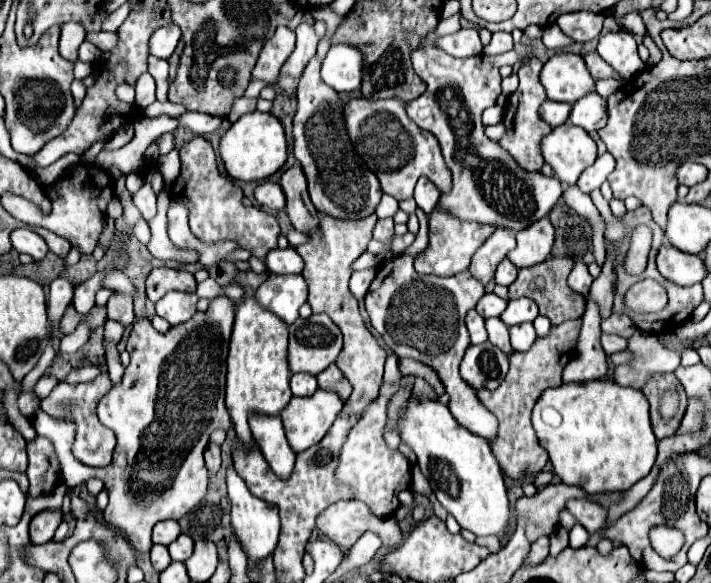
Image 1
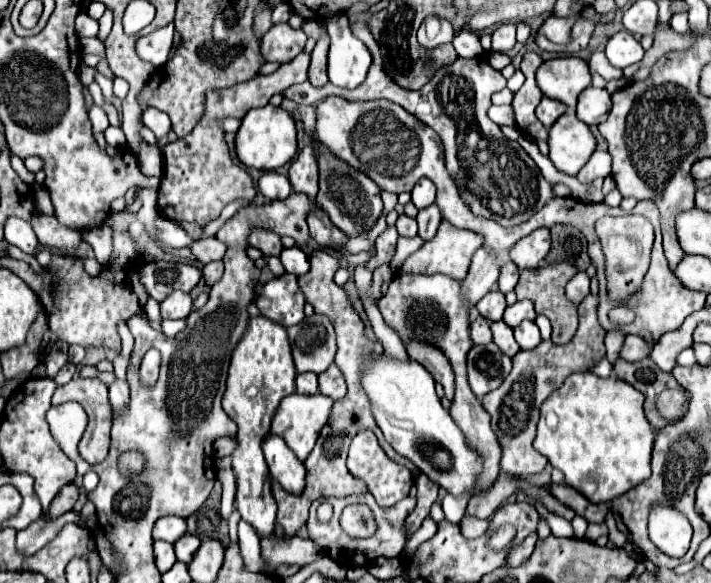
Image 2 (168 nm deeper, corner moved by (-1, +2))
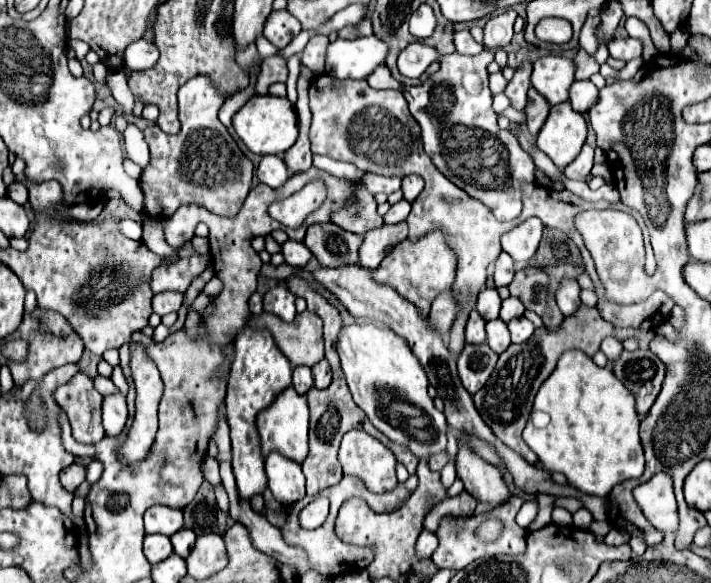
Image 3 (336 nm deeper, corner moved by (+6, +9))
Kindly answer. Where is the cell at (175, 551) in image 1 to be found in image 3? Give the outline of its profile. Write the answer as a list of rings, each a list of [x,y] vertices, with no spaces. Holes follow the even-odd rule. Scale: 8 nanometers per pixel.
[[[179,529],[177,533],[171,535],[171,543],[173,543],[173,549],[177,555],[187,557],[195,543],[195,533],[191,529]]]

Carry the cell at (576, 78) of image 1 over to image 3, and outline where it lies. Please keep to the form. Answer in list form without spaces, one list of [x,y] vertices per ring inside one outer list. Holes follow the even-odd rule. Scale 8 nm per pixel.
[[[545,55],[533,63],[531,85],[551,103],[569,101],[569,87],[575,81],[575,63],[567,57]]]

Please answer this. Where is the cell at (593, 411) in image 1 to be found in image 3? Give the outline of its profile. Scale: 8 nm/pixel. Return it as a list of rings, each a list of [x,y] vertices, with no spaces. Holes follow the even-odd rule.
[[[575,349],[561,355],[555,371],[541,385],[523,439],[547,471],[563,473],[571,487],[587,495],[607,497],[621,481],[641,477],[645,465],[635,397],[609,367],[597,367]],[[541,415],[547,417],[543,423],[537,421]]]

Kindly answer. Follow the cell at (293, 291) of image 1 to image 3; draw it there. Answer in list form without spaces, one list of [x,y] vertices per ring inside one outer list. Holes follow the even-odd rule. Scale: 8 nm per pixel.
[[[279,281],[263,295],[263,311],[281,317],[283,321],[293,321],[295,317],[295,295],[287,289],[285,281]]]

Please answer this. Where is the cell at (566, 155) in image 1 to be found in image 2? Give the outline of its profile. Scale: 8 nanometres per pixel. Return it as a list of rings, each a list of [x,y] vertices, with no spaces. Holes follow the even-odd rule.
[[[568,110],[550,128],[548,146],[548,158],[552,160],[552,164],[560,172],[576,176],[596,150],[596,140],[590,128],[582,120],[578,120],[576,112]]]

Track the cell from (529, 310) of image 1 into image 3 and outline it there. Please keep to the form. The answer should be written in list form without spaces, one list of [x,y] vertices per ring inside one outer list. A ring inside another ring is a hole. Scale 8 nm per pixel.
[[[507,297],[505,301],[503,301],[503,305],[501,305],[501,319],[503,321],[511,321],[511,319],[515,319],[515,317],[521,317],[523,315],[523,311],[525,311],[525,307],[523,307],[523,303],[517,299],[517,297]]]

